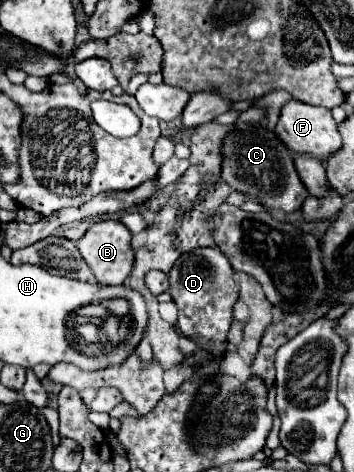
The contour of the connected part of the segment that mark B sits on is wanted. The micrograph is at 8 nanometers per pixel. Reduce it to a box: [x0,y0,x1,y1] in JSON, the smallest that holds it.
[76,220,134,286]

